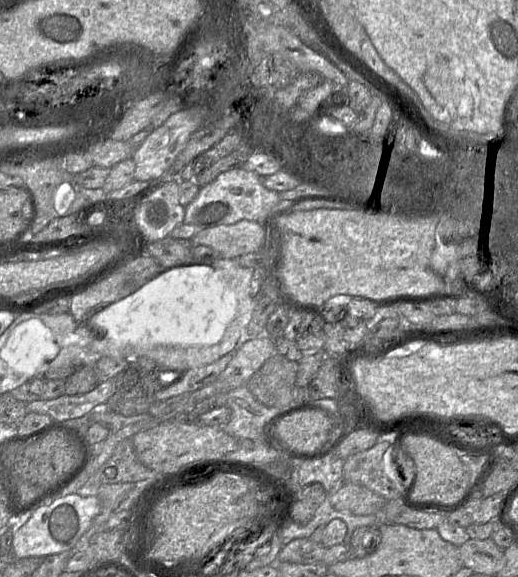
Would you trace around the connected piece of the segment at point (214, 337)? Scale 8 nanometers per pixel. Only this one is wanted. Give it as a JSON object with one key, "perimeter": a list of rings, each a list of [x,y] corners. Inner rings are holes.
{"perimeter":[[[189,264],[162,270],[156,276],[144,282],[120,300],[112,302],[107,308],[91,316],[85,321],[85,327],[104,335],[105,338],[108,338],[115,346],[132,348],[155,348],[158,346],[211,346],[220,342],[226,328],[236,317],[237,308],[238,300],[235,292],[228,285],[226,272],[218,271],[212,267],[211,264]]]}

